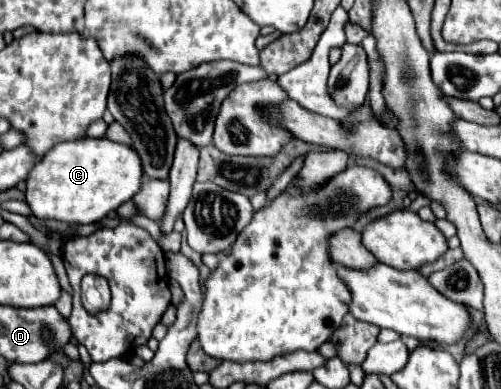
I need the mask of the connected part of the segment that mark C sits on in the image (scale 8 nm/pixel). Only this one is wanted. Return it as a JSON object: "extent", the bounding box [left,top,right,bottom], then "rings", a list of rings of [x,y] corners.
{"extent":[25,139,143,225],"rings":[[[77,139],[77,141],[63,141],[51,147],[41,161],[33,165],[29,177],[25,179],[25,201],[31,213],[37,219],[55,219],[69,225],[91,225],[107,217],[109,211],[115,211],[123,201],[129,201],[143,183],[143,167],[137,153],[121,143],[109,139]]]}

